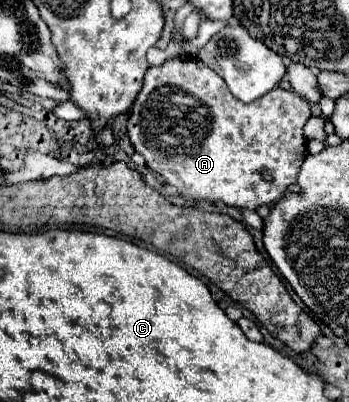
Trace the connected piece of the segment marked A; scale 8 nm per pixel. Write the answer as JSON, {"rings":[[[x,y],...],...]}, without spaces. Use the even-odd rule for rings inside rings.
{"rings":[[[172,57],[172,59],[166,59],[162,65],[150,67],[146,71],[144,87],[140,89],[140,93],[138,93],[138,97],[136,97],[134,105],[132,105],[132,111],[130,111],[128,137],[130,137],[132,145],[134,145],[134,149],[138,153],[142,153],[142,157],[146,159],[146,165],[150,169],[154,169],[156,173],[160,173],[168,185],[174,185],[180,191],[182,197],[194,199],[194,201],[218,201],[220,199],[220,201],[224,201],[226,205],[232,205],[232,207],[250,207],[250,209],[256,209],[260,205],[272,205],[272,203],[276,203],[286,193],[286,189],[294,183],[298,167],[302,165],[302,159],[306,157],[306,139],[304,139],[302,127],[308,121],[308,117],[310,117],[310,105],[308,105],[308,101],[302,99],[300,95],[296,95],[294,91],[276,87],[270,93],[266,93],[262,99],[244,105],[244,103],[238,103],[238,99],[234,99],[234,95],[230,95],[230,91],[226,91],[226,83],[222,83],[222,77],[218,77],[218,73],[214,73],[210,67],[206,67],[200,59],[196,59],[196,57],[190,57],[190,59]],[[264,169],[270,171],[272,181],[266,181],[262,177]]]}

